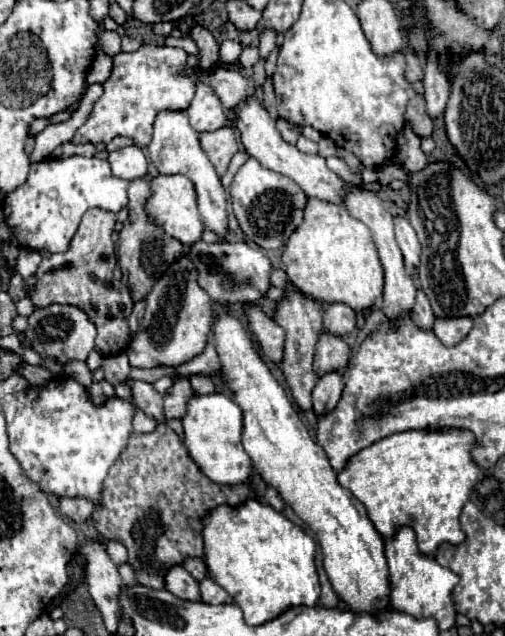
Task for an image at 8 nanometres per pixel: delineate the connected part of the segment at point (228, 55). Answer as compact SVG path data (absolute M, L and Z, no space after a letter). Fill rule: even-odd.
M224 40L220 44L219 59L223 63L234 63L238 61L242 49L243 46L241 46L239 42L234 40Z

